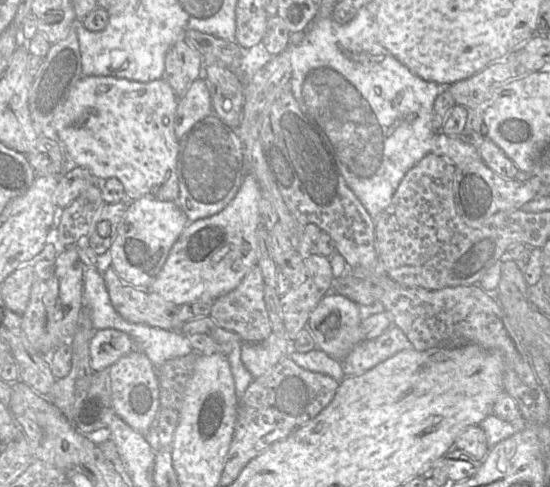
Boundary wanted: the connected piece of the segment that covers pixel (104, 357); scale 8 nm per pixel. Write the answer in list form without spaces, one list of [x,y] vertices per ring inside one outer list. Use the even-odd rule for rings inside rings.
[[[100,329],[93,332],[89,349],[94,372],[108,370],[121,357],[136,348],[134,340],[117,329]]]

